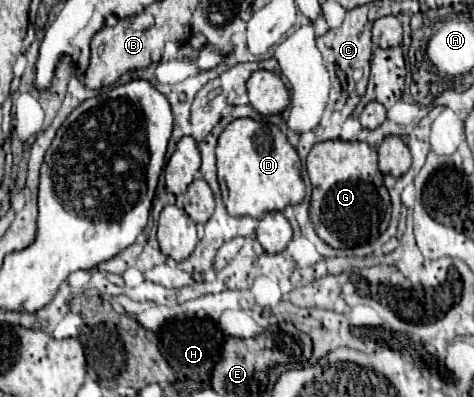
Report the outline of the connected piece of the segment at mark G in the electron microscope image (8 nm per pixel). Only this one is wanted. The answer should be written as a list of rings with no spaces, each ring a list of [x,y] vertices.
[[[323,141],[307,155],[313,185],[309,217],[317,235],[331,247],[355,247],[375,241],[389,225],[391,201],[377,167],[377,151],[361,141]]]

